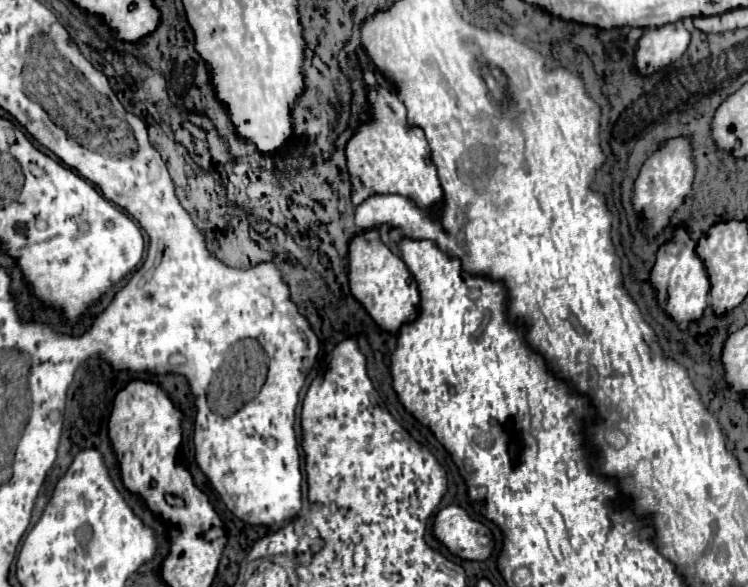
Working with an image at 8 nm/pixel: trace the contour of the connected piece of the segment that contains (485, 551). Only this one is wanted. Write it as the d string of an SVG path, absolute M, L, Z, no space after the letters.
M454 504L442 508L434 516L432 534L462 560L486 560L494 550L490 530Z

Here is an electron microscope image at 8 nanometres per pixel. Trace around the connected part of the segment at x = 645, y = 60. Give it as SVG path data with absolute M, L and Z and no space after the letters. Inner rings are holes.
M682 22L646 30L636 44L634 66L640 74L652 74L652 70L660 70L660 66L676 62L686 52L688 42L690 32Z

